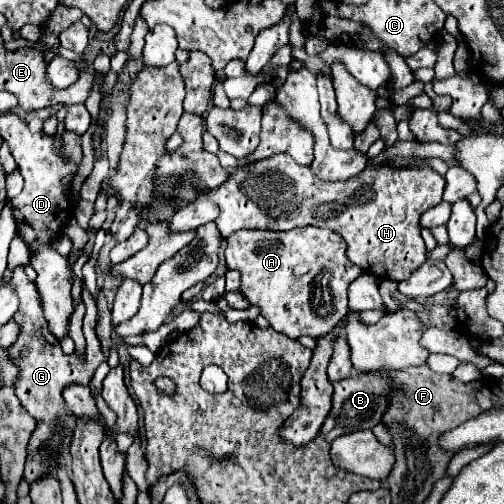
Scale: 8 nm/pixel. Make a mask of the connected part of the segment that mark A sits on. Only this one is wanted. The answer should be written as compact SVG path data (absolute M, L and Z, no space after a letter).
M296 227L290 231L238 231L228 237L226 247L226 265L228 269L236 269L242 277L240 291L246 295L246 299L252 305L258 305L262 309L262 315L270 321L272 329L278 333L284 333L292 339L298 339L298 335L310 335L318 337L330 331L342 317L348 315L348 285L362 273L358 265L354 265L350 259L346 259L346 241L330 229L320 227Z

